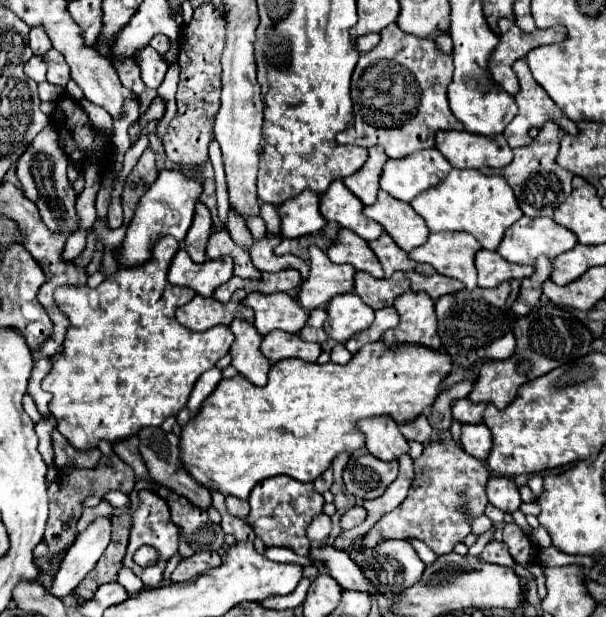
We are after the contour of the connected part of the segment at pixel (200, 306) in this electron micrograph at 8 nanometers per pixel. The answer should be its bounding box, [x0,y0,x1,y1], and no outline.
[177,290,247,332]

